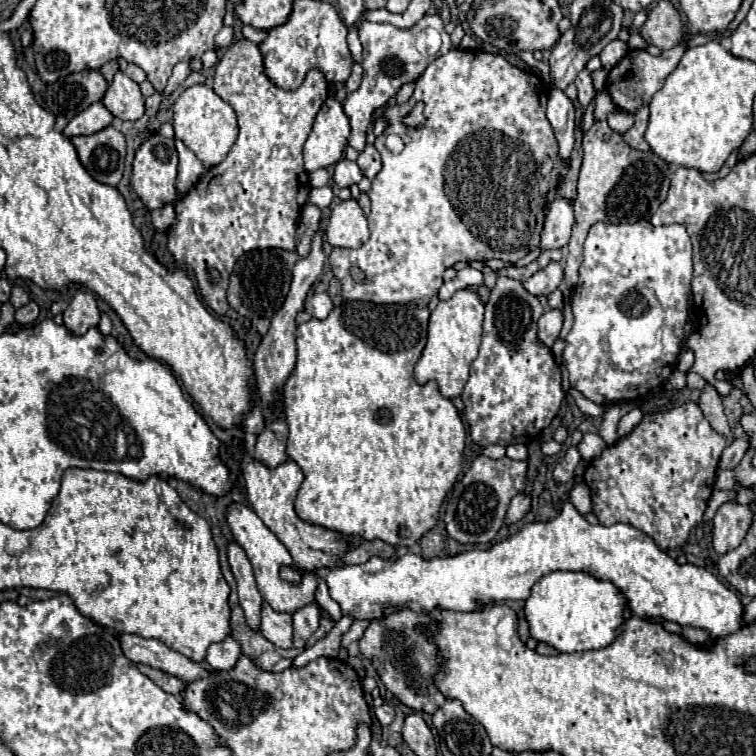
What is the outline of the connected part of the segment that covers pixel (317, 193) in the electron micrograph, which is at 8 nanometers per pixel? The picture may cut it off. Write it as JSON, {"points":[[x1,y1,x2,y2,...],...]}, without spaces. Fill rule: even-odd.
{"points":[[331,187,311,189,311,193,309,193,309,203,315,203,319,209,329,207,331,201,333,201,333,191,331,191]]}

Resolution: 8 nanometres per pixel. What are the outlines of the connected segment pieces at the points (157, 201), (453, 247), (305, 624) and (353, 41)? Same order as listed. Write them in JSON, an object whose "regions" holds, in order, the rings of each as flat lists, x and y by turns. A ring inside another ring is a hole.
{"regions":[[[153,133,143,141,143,145,137,149,133,159,133,175,131,175,131,187,139,195,139,199,145,203,147,209,159,209,167,203,173,203,179,199,175,193,175,177,177,177,177,149,173,139,167,139,159,133]],[[453,47,449,53,441,55,439,59,435,59,425,71,423,75,419,75,417,85,415,85,415,93,411,95,411,99,403,105,389,105,383,109,383,119,387,121,385,131,377,137,375,147,381,153,383,159,383,169,375,175,375,179,371,181,371,189,369,189,369,199,371,199,371,213,367,217,369,221,369,231,371,237,365,245,361,245,359,249,333,249,329,255,329,265,335,273,335,277,341,281,343,287,343,297,345,299,353,299,353,301,371,301,371,303,411,303,417,301,421,307,425,307,429,303,429,299,439,291,441,287,441,275,447,267,455,265,457,261,485,261,485,259,501,259,507,263,515,263,517,259,525,257,529,251,539,247,539,235,543,231,543,221,545,221,545,211,547,211,547,195,553,187,561,187,561,181,565,179,567,171,569,171,569,159,563,159,559,155,559,147,557,147,557,139,553,135,553,129,545,117,545,103,549,97,549,85,545,83,543,89,543,81,541,77,523,71,515,65,511,65,505,57,495,55,495,53,485,53,479,49,461,49,461,47],[423,101,425,103,425,125,421,129,407,129,401,123,401,117,411,111,411,107],[387,135,399,135,405,143,405,149,395,157,391,151,385,149,385,137],[357,265,365,279,363,281,355,281,349,273,349,267]],[[309,603,293,613,293,645,303,647,305,641,317,631,319,627,319,607]],[[357,26,349,29,347,41,353,60,357,63,361,63,363,47,359,41]]]}

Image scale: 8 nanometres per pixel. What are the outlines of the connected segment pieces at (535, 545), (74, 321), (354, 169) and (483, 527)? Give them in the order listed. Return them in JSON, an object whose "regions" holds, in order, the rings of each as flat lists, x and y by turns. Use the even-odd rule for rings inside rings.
{"regions":[[[569,501,564,503,557,519,547,523,527,523,519,533,503,539,501,543,493,545,489,551,473,549,455,557,447,557,447,559,435,557,431,561,425,561,423,557,413,553,407,553,397,561,393,559,383,561,379,557,373,557,365,565,343,565,335,569,321,569,317,571,317,575,327,581,329,595,341,605,343,613,351,613,355,619,379,619,383,607,393,605,397,609,403,609,411,601,421,603,425,611,433,611,437,607,453,609,453,611,471,611,479,603,493,603,503,599,511,599,511,601,527,599,533,583,551,571,583,571,583,573,591,573,599,581,615,583,617,589,627,593,625,597,627,609,641,619,659,617,663,621,675,621,681,627,705,629,715,639,733,635,745,625,741,599,713,573,691,563,677,565,677,561,669,557,665,551,661,551,651,537,647,537,643,531,631,525,625,523,617,523,611,527,591,525,585,521,585,517,577,513,577,509]],[[77,291,73,301,69,303,69,307,63,313,63,321,65,321,65,327,73,335,83,335,87,329,97,327,99,325,99,309,97,309,95,297,91,293]],[[341,159,341,161,335,165,333,181,335,181,337,187,351,187,351,185,357,185,361,179,363,179,363,173,361,173,361,169,357,167,357,163,347,161,347,159]],[[479,455,447,497,443,517,447,535,463,545,491,543,503,525,503,517,511,497,525,489,525,471,525,461,513,461,509,457,489,459,485,455]]]}

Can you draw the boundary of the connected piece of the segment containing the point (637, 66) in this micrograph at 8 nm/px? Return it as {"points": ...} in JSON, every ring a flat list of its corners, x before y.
{"points":[[685,33,685,37,681,39,679,45,675,45,673,49,669,51,663,51,659,57,653,57,649,55,645,49,631,49,627,51,627,55,611,69,609,77,607,77,607,93,611,95,615,107,623,113,635,113,641,105,647,105,651,101,651,97,655,95,655,91,659,91,667,79,667,75,679,65,685,49,687,49,687,43,691,39,691,33]]}

